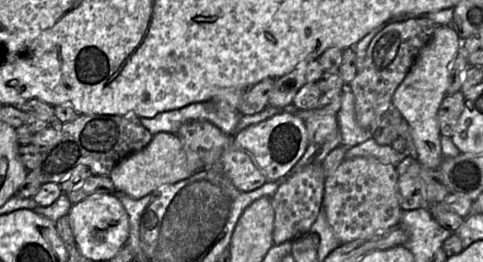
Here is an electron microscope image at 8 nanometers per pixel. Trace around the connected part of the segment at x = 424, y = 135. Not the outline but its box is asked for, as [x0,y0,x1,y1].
[392,25,462,169]

